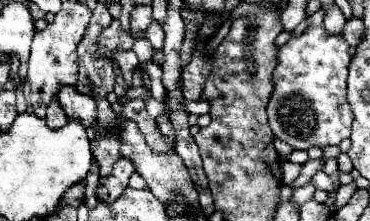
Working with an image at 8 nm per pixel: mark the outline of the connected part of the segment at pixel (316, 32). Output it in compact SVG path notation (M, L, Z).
M314 26L306 28L306 32L300 38L290 38L284 46L278 50L278 60L276 60L276 70L274 70L274 90L272 98L268 102L268 122L276 138L284 140L290 144L294 150L308 150L312 146L330 146L330 144L340 144L344 138L350 136L352 128L352 110L346 100L346 76L348 76L348 64L350 64L350 54L348 54L348 44L340 34L328 34L324 26Z

